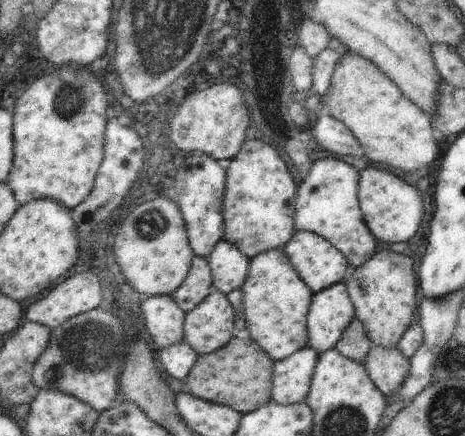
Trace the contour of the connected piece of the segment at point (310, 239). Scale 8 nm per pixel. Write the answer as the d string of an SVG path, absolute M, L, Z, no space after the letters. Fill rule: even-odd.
M296 231L283 249L295 272L312 293L345 282L349 261L321 235L311 231Z

